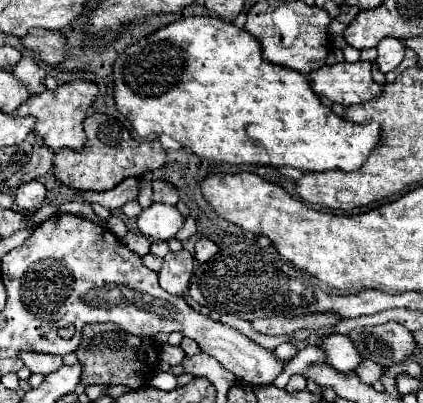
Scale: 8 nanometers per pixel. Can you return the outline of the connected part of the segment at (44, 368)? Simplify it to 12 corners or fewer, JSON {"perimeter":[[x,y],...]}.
{"perimeter":[[25,352],[19,356],[35,374],[51,374],[63,358]]}

